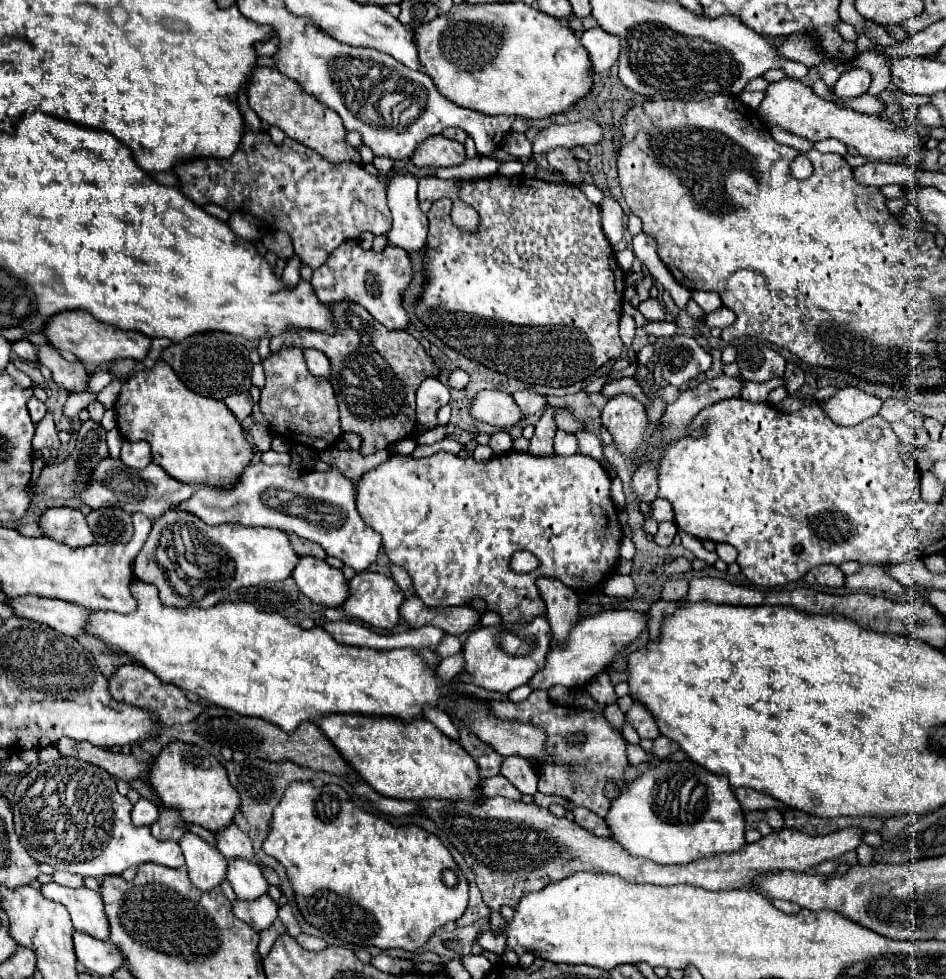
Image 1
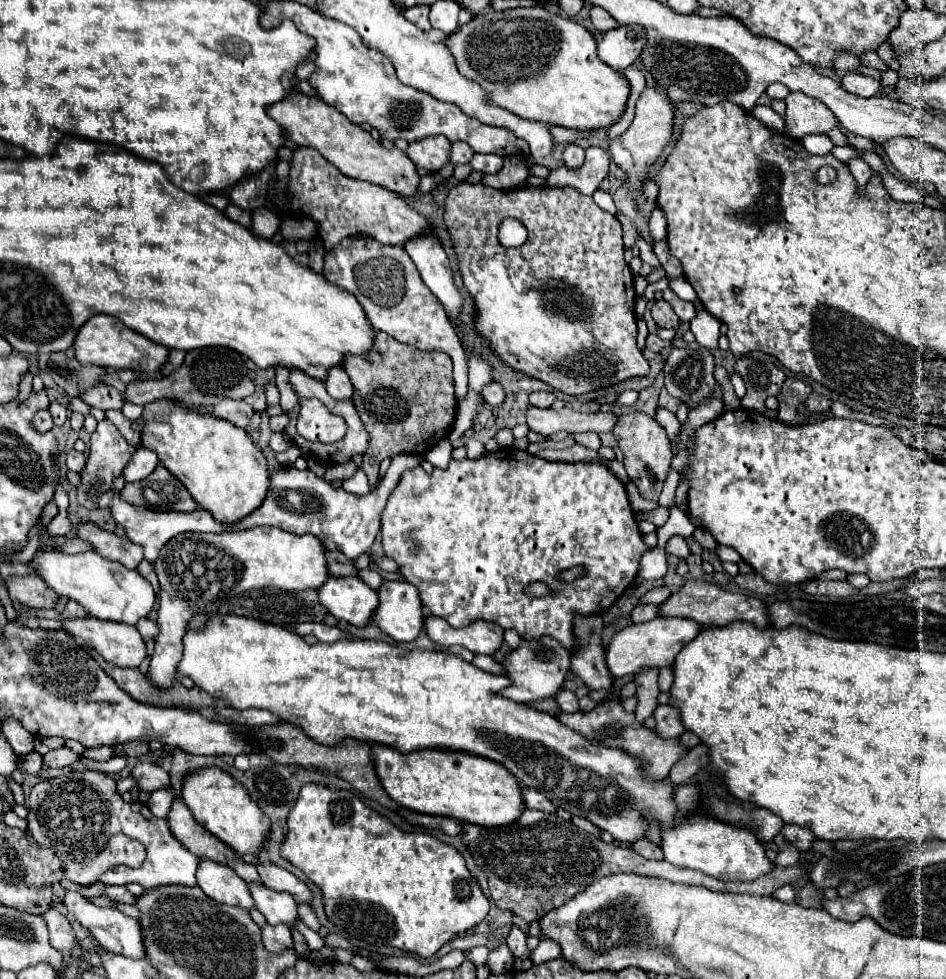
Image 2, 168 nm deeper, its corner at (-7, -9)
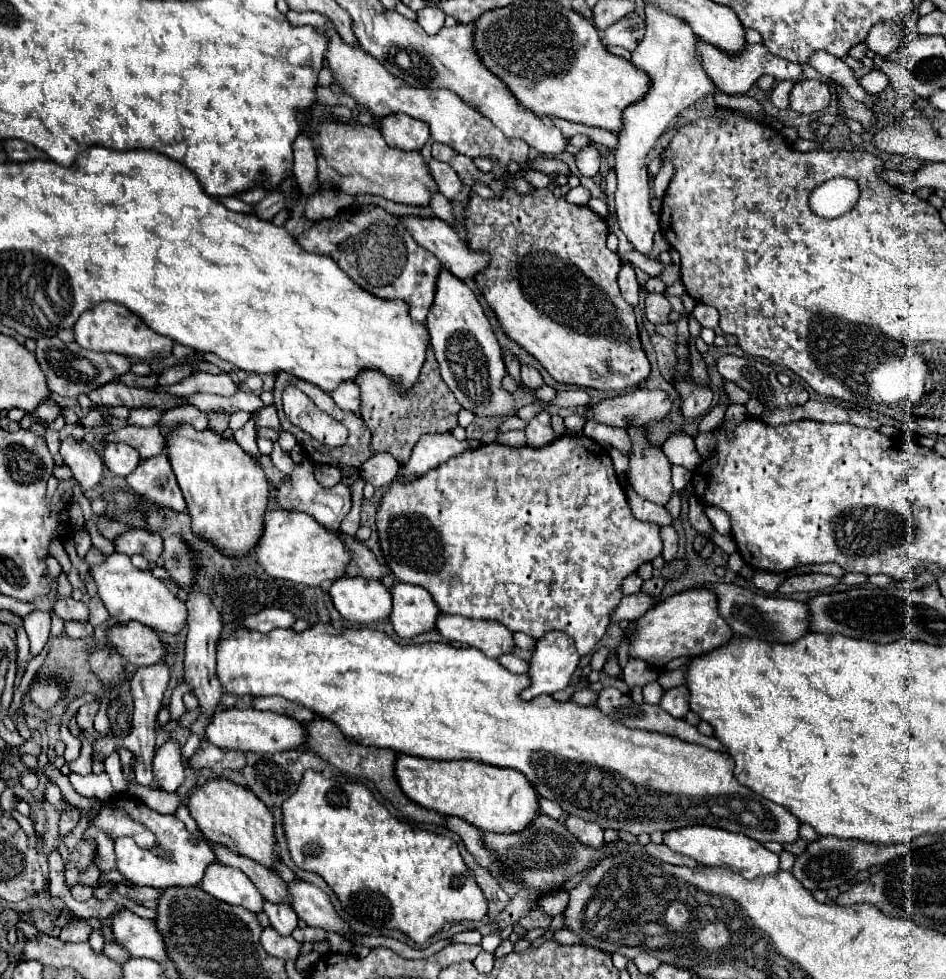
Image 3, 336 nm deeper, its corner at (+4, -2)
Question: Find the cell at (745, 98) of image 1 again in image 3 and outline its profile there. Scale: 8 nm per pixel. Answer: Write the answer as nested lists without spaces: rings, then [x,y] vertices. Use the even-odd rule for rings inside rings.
[[[780,81],[774,89],[772,89],[772,93],[770,93],[770,101],[772,101],[772,105],[778,109],[778,111],[784,111],[786,107],[788,107],[788,91],[792,89],[792,83],[788,83],[788,81]]]

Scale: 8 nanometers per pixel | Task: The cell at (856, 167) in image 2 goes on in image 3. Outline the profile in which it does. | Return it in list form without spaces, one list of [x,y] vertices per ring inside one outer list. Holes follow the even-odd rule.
[[[836,177],[812,191],[810,207],[817,215],[833,219],[852,210],[858,197],[860,197],[860,189],[854,179]]]

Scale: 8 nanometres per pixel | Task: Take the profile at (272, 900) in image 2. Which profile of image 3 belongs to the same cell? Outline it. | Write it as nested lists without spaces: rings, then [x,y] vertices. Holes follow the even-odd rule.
[[[264,901],[264,913],[270,919],[270,925],[280,933],[280,935],[290,935],[294,931],[294,927],[298,925],[298,917],[292,911],[292,907],[288,907],[288,903],[270,903]]]

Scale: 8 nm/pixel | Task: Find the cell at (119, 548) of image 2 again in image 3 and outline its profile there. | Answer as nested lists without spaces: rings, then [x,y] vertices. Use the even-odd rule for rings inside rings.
[[[130,529],[114,539],[114,547],[118,553],[124,553],[124,555],[148,553],[150,555],[148,559],[152,559],[152,563],[156,563],[160,557],[162,537],[156,535],[156,539],[152,539],[152,535],[148,535],[148,531],[144,531],[144,529]]]

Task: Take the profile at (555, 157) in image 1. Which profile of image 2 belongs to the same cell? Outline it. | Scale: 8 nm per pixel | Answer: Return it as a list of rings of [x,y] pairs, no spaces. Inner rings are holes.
[[[569,144],[567,150],[563,152],[563,160],[567,168],[579,168],[583,164],[583,158],[585,158],[585,150],[577,144]]]

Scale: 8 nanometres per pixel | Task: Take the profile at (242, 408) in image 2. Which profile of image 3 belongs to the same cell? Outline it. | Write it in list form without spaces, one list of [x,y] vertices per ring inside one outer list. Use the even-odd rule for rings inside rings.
[[[180,405],[180,407],[174,407],[170,411],[166,411],[166,415],[162,417],[160,421],[160,427],[168,429],[168,427],[176,427],[176,425],[182,425],[182,423],[190,423],[194,425],[196,429],[208,429],[208,417],[210,413],[226,413],[224,409],[210,409],[210,411],[200,411],[198,407],[194,405]]]

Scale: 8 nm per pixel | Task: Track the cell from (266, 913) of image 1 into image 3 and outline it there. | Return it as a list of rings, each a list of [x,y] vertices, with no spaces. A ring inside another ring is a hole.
[[[266,927],[262,931],[262,937],[260,937],[260,943],[262,947],[268,951],[268,955],[276,955],[284,961],[288,959],[296,959],[298,953],[300,953],[300,943],[294,941],[290,935],[280,935],[278,931],[274,931],[272,927]]]

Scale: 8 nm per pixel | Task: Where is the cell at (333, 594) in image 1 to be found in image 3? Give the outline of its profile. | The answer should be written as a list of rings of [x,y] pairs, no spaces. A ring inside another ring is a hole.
[[[340,577],[328,589],[336,611],[352,623],[374,623],[388,619],[392,597],[376,579]]]

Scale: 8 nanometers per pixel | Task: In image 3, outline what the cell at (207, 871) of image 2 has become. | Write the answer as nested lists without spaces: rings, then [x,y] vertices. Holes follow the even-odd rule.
[[[210,863],[200,887],[230,905],[240,905],[246,907],[252,913],[262,911],[262,901],[264,897],[258,893],[258,889],[252,885],[252,881],[238,869],[224,867],[220,863]]]

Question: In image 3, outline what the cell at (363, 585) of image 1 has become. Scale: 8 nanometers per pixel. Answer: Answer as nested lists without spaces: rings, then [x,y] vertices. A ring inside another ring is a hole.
[[[396,583],[390,587],[392,593],[392,613],[390,623],[398,637],[410,639],[428,629],[434,629],[434,621],[440,615],[440,609],[418,585]]]

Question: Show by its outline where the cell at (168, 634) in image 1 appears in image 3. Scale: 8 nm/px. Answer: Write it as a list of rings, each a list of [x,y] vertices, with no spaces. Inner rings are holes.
[[[318,623],[302,633],[296,633],[292,629],[274,629],[270,633],[258,633],[258,631],[250,631],[250,629],[236,629],[232,635],[228,635],[226,639],[220,639],[216,643],[216,675],[218,681],[222,685],[222,689],[226,693],[244,697],[272,697],[272,695],[280,695],[288,701],[294,701],[302,707],[312,709],[316,715],[320,715],[322,719],[328,719],[330,723],[334,723],[348,739],[352,739],[354,743],[360,745],[374,745],[374,747],[384,747],[384,749],[392,749],[396,753],[406,753],[406,755],[416,755],[416,757],[426,757],[426,759],[472,759],[472,761],[484,761],[488,765],[498,765],[498,767],[510,767],[520,771],[530,785],[534,787],[534,791],[540,797],[552,799],[556,801],[564,811],[568,811],[570,815],[582,817],[586,821],[594,821],[600,827],[610,827],[610,829],[618,829],[618,831],[628,831],[632,835],[640,835],[640,833],[654,833],[654,831],[670,831],[670,829],[678,829],[678,827],[688,827],[688,825],[710,825],[710,827],[720,827],[726,831],[738,831],[748,835],[750,839],[756,839],[760,843],[766,841],[778,841],[778,843],[792,843],[798,839],[798,829],[800,829],[800,821],[786,811],[784,807],[760,797],[760,795],[752,795],[750,789],[738,785],[738,781],[734,779],[734,763],[732,757],[728,753],[718,753],[718,751],[710,751],[706,747],[696,747],[692,743],[680,743],[680,739],[672,739],[670,735],[656,735],[650,731],[636,731],[636,729],[628,729],[628,727],[620,727],[620,723],[612,723],[612,719],[608,719],[606,715],[600,715],[600,711],[596,711],[596,707],[580,707],[572,701],[566,703],[558,703],[554,701],[550,695],[540,695],[532,701],[522,701],[520,699],[520,691],[524,687],[528,687],[528,677],[526,675],[516,675],[510,673],[508,669],[504,669],[496,659],[490,659],[486,655],[482,655],[480,651],[468,647],[454,647],[448,643],[422,643],[422,645],[398,645],[396,641],[392,641],[388,635],[384,635],[382,631],[376,629],[336,629],[332,623]]]

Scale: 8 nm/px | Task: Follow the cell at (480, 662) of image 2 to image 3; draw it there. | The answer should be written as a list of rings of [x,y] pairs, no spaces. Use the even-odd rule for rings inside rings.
[[[512,653],[498,657],[498,663],[502,667],[506,667],[508,671],[512,671],[512,673],[524,673],[524,659],[520,659],[520,657],[512,655]]]

